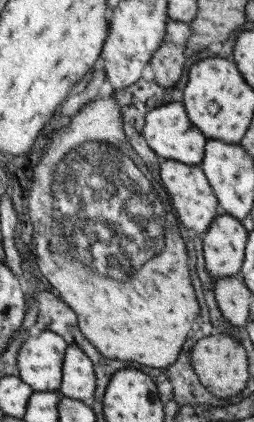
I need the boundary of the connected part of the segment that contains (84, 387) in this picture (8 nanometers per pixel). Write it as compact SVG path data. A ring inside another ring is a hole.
M68 346L63 359L62 385L58 391L64 397L90 402L97 388L93 367L91 358L81 348Z

